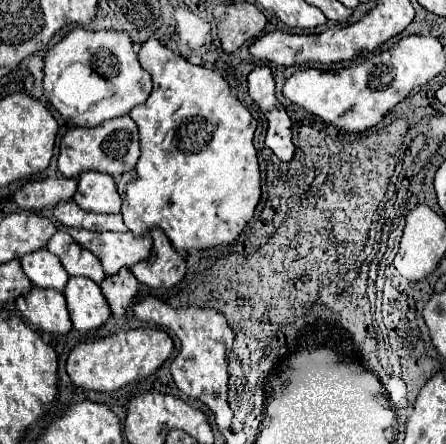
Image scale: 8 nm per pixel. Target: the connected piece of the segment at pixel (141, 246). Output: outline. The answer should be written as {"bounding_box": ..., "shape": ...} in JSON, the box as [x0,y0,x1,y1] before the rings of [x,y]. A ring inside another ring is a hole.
{"bounding_box":[68,229,152,275],"shape":[[[68,229],[74,241],[78,241],[82,247],[92,251],[106,275],[116,275],[122,267],[132,267],[152,253],[152,239],[150,235],[134,237],[128,233],[92,233],[92,231],[80,231],[80,229]]]}

